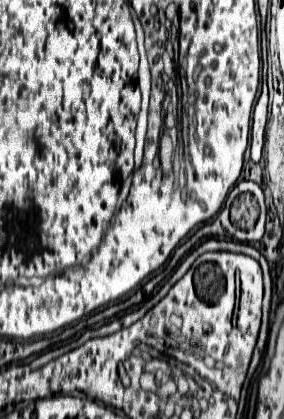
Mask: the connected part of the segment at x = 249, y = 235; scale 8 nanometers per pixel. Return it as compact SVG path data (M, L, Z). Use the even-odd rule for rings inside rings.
M265 214L257 218L257 224L255 224L253 230L245 230L245 232L241 230L241 232L237 232L237 236L239 236L241 242L257 242L257 240L263 238L263 234L265 234Z

